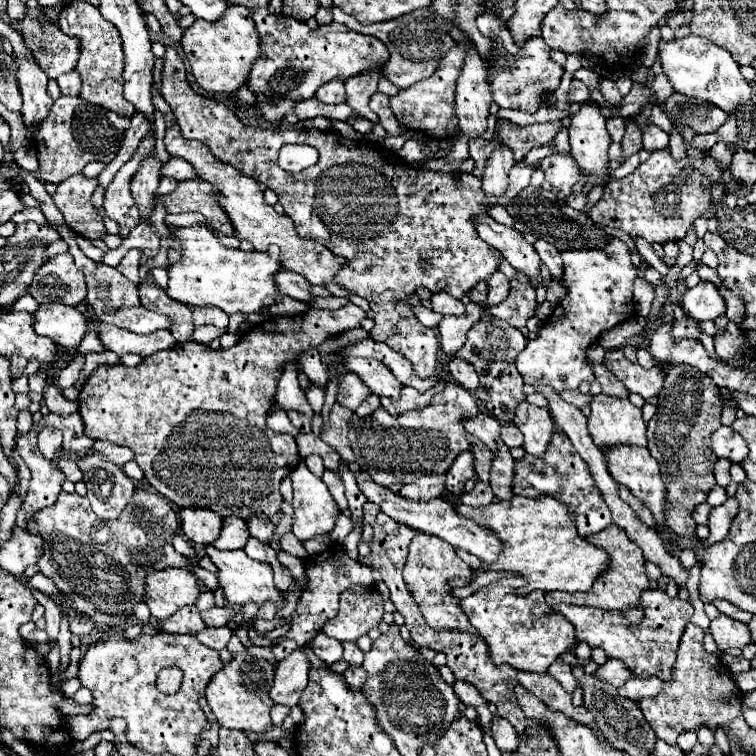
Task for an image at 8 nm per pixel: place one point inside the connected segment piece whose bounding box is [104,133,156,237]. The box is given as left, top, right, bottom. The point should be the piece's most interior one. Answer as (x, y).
(118, 204)

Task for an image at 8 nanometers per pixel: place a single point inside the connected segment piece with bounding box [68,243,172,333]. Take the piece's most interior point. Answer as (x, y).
(115, 299)

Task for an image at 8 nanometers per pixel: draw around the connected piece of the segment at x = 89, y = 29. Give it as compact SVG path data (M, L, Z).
M86 1L68 3L60 11L58 25L66 35L80 39L80 59L76 65L76 71L82 77L80 97L108 111L120 113L122 117L132 117L136 109L132 109L132 105L128 105L128 101L124 101L124 95L122 95L124 55L122 55L122 39L118 35L116 25L112 25L110 21L104 21L100 11Z

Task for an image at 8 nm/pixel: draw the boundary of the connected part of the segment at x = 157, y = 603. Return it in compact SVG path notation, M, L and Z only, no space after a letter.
M164 569L146 577L146 605L154 619L168 619L178 609L194 605L200 595L198 579L186 569Z

